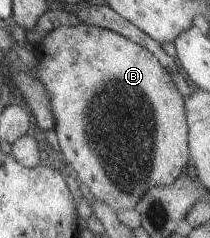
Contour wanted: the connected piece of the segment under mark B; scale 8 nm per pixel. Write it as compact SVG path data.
M82 23L56 27L34 47L38 57L34 73L47 91L59 150L87 198L100 200L115 212L132 210L147 189L174 183L189 160L184 98L154 55L116 32Z

